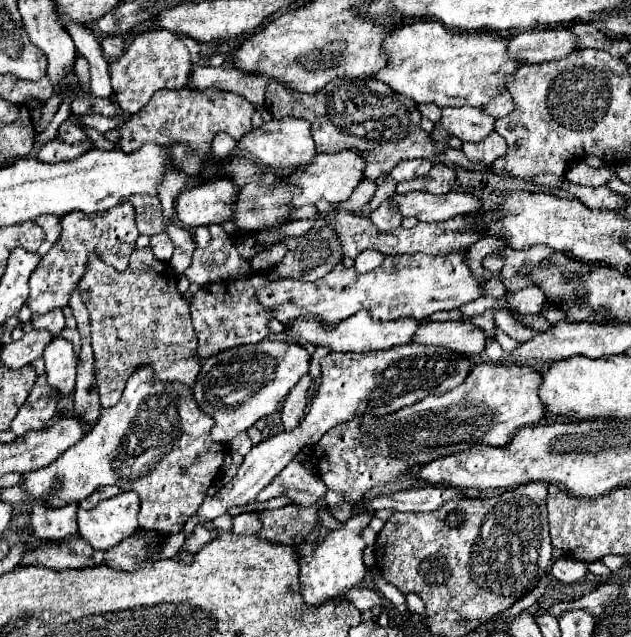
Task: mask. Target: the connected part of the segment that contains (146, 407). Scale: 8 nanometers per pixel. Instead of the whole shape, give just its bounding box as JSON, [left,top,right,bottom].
[20,366,228,534]

